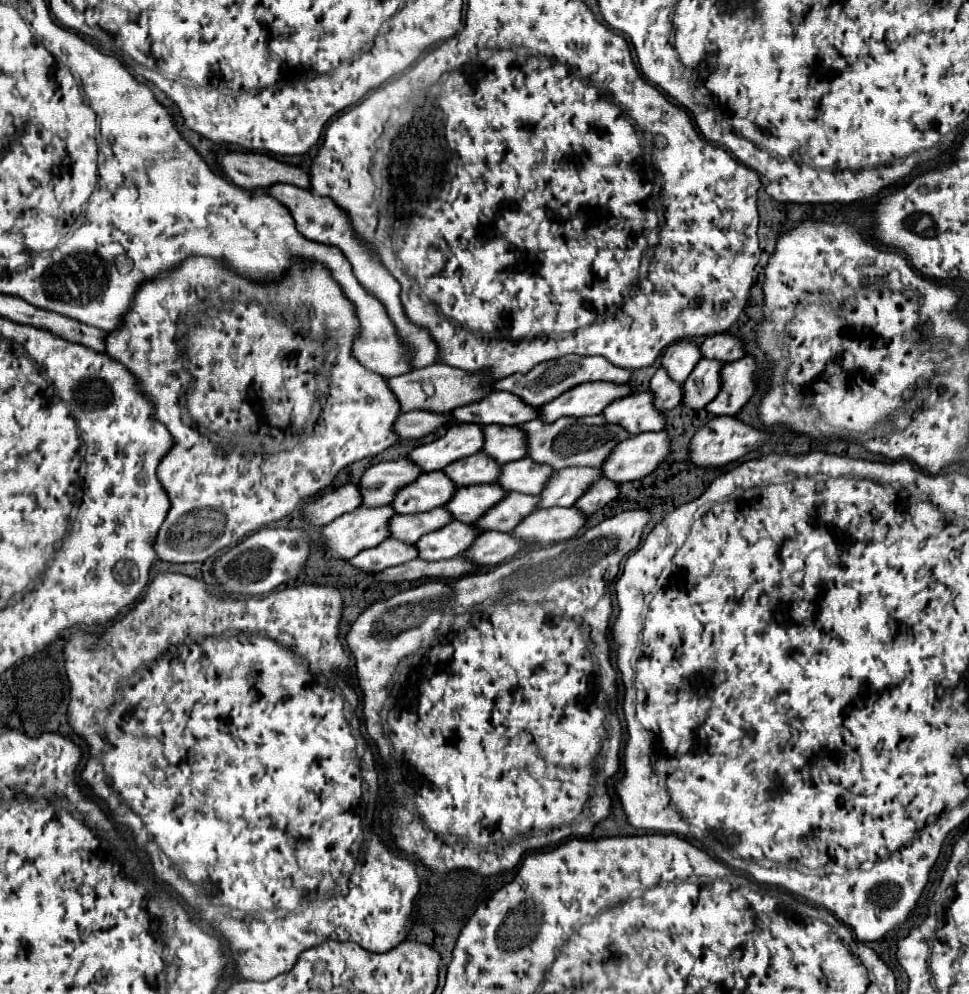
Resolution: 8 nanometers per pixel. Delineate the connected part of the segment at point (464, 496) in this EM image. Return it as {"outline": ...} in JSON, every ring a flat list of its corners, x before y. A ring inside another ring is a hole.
{"outline":[[480,484,480,486,462,486,454,492,454,496,444,504,444,508,452,514,454,520,464,524,476,522,480,514,498,504,506,492,498,484]]}

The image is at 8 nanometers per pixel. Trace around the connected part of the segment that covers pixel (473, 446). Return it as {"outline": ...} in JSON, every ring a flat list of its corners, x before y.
{"outline":[[452,424,442,438,414,448,408,454,408,460,422,472,434,472,456,462,458,458,480,452,482,442,484,436,478,424]]}

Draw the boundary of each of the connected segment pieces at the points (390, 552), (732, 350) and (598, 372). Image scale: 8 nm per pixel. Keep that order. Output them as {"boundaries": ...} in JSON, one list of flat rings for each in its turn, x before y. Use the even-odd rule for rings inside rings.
{"boundaries":[[[386,538,374,548,368,548,354,558,348,560,350,566,364,572,382,572,384,568,404,564,408,560,414,560,418,556,418,550,414,544,404,544,394,538]],[[714,334,704,338,700,344,702,358,712,358,718,362,734,362,744,356,742,342,730,334]],[[564,356,552,362,542,362,540,366,534,366,528,370,528,374,512,374,492,386,492,390,510,392,514,396,520,396,524,404,528,406,542,406,544,402,550,402,564,394,566,390,584,384,584,382,612,382,612,384,626,384,630,378,628,370,620,370,618,366,612,366,606,358,600,356]]]}

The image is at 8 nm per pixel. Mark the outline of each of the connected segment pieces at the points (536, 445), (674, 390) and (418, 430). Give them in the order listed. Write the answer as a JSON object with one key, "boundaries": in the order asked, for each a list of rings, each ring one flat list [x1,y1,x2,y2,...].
{"boundaries":[[[586,416,586,418,560,418,558,422,544,424,544,422,524,422,518,426,526,436,526,446,530,460,536,464,548,464,554,470,568,468,568,466,600,466,610,450,628,438,628,432,620,426,608,424,602,416]],[[662,368,652,376,650,390,652,390,652,396,654,396,656,408,662,410,662,412,676,408,682,400,682,386,672,382,670,376]],[[412,410,406,414,398,414,394,428,398,430,400,440,422,438,422,436,434,432,436,428,440,428,448,418,450,418,450,414,432,414,432,412,424,412,424,410]]]}

